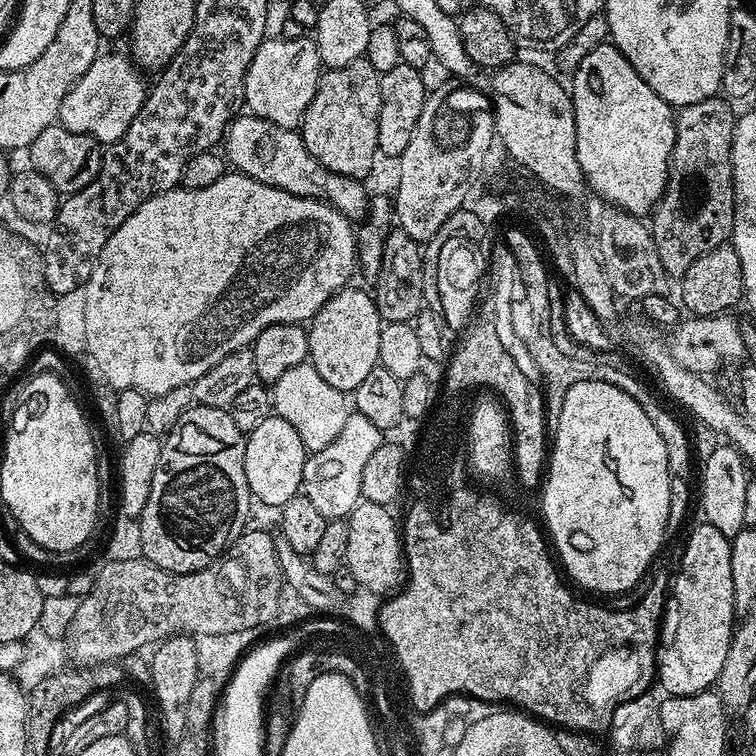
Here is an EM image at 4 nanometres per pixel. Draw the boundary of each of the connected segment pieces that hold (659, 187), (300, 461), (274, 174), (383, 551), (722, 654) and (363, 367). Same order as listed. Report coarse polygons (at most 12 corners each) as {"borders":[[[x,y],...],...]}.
{"borders":[[[605,42],[571,73],[585,185],[647,217],[676,118]],[[275,414],[244,441],[246,482],[268,508],[301,491],[309,453]],[[241,114],[222,152],[235,171],[353,222],[365,181],[328,172],[299,131]],[[361,499],[346,517],[346,560],[372,588],[405,575],[398,520]],[[687,533],[656,650],[668,696],[707,692],[734,621],[732,541]],[[371,291],[336,292],[307,329],[308,360],[339,392],[380,363]]]}

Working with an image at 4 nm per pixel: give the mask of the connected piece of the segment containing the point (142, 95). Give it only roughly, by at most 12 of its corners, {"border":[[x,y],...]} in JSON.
{"border":[[127,55],[90,62],[58,121],[104,146],[122,139],[150,91]]}

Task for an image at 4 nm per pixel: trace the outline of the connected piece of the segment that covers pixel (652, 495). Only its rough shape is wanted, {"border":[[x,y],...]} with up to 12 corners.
{"border":[[609,381],[564,391],[540,496],[563,571],[661,555],[666,445]]}

